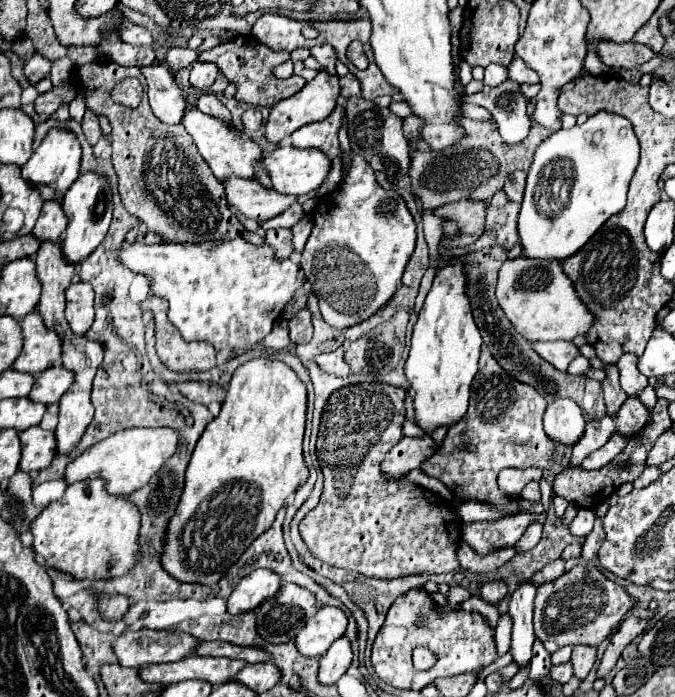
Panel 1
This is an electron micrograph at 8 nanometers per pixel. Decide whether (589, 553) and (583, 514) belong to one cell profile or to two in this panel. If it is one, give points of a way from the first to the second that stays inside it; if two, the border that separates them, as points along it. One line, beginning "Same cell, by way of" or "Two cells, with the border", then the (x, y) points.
Two cells, with the border (582, 541), (587, 536), (589, 536), (589, 534), (593, 531), (596, 517)

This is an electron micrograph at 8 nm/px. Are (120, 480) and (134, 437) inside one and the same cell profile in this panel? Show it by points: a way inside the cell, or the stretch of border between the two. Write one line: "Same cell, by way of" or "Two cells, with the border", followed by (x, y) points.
Same cell, by way of (131, 459)

